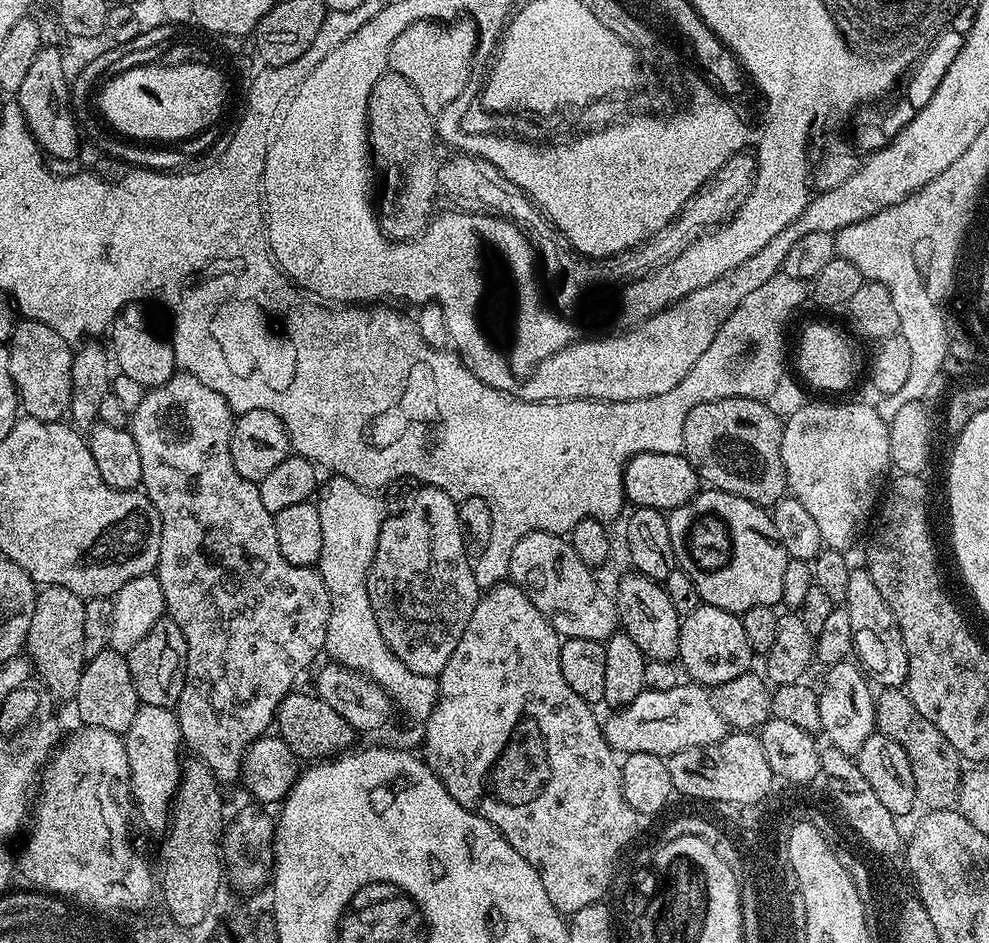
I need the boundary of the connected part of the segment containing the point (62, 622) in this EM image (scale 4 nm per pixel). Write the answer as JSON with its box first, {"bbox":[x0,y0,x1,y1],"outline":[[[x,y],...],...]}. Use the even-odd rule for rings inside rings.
{"bbox":[27,584,84,701],"outline":[[[49,584],[36,593],[34,618],[30,618],[28,631],[27,655],[34,665],[35,675],[60,700],[71,701],[78,690],[84,658],[84,600],[62,586]],[[32,655],[32,656],[31,656]]]}

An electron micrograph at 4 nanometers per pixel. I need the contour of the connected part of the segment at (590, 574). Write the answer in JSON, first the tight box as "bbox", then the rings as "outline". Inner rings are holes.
{"bbox":[509,532,620,642],"outline":[[[528,532],[515,543],[511,550],[509,579],[519,585],[527,597],[530,598],[538,612],[547,618],[563,639],[590,638],[606,642],[618,631],[620,616],[616,613],[616,602],[611,591],[608,592],[600,585],[597,573],[578,558],[569,539],[553,532]]]}

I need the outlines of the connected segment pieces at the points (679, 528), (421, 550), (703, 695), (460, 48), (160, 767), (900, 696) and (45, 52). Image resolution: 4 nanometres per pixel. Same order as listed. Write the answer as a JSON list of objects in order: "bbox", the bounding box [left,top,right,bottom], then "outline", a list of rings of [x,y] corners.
[{"bbox":[667,487,789,614],"outline":[[[705,487],[690,502],[667,513],[670,546],[674,546],[676,562],[683,572],[690,574],[690,582],[698,586],[703,603],[718,606],[727,612],[743,614],[750,606],[776,606],[782,601],[782,577],[789,557],[778,542],[769,509],[759,508],[738,494],[726,494],[717,488]]]},{"bbox":[368,487,482,677],"outline":[[[417,487],[405,509],[397,516],[388,516],[385,519],[382,530],[378,534],[378,550],[374,550],[374,562],[370,562],[370,570],[368,571],[368,597],[370,598],[370,606],[374,606],[374,618],[378,622],[378,630],[382,630],[382,638],[386,638],[386,646],[390,646],[390,650],[405,666],[410,666],[410,670],[414,670],[414,674],[439,677],[446,662],[450,662],[450,654],[454,654],[454,646],[458,646],[458,638],[462,638],[462,634],[476,609],[476,603],[480,601],[482,595],[482,590],[477,586],[472,573],[472,565],[473,561],[464,549],[462,542],[460,510],[457,501],[453,500],[450,494],[437,488]]]},{"bbox":[602,682,730,758],"outline":[[[681,682],[663,690],[642,691],[634,702],[615,709],[611,715],[608,721],[603,721],[602,727],[609,748],[617,754],[641,752],[667,758],[687,748],[710,746],[730,731],[728,723],[714,708],[711,691],[695,682]]]},{"bbox":[389,20,478,116],"outline":[[[420,20],[398,34],[390,46],[389,69],[411,82],[428,113],[438,116],[471,83],[472,66],[478,54],[475,25],[466,20],[450,23]]]},{"bbox":[123,704,183,833],"outline":[[[141,704],[123,735],[127,752],[128,783],[139,803],[143,824],[150,830],[163,833],[170,822],[172,799],[180,784],[183,740],[175,711],[166,707]]]},{"bbox":[876,688,962,810],"outline":[[[880,688],[876,697],[876,726],[879,732],[894,738],[910,758],[910,770],[914,770],[916,798],[929,810],[952,808],[960,795],[962,757],[942,738],[938,726],[918,714],[914,702],[910,702],[907,691],[900,688]]]},{"bbox":[14,46,82,160],"outline":[[[41,46],[34,62],[30,62],[30,71],[26,73],[26,78],[22,78],[22,86],[20,91],[15,93],[14,100],[22,110],[28,132],[34,137],[45,157],[68,160],[79,150],[82,133],[70,103],[70,81],[62,74],[58,50]]]}]

